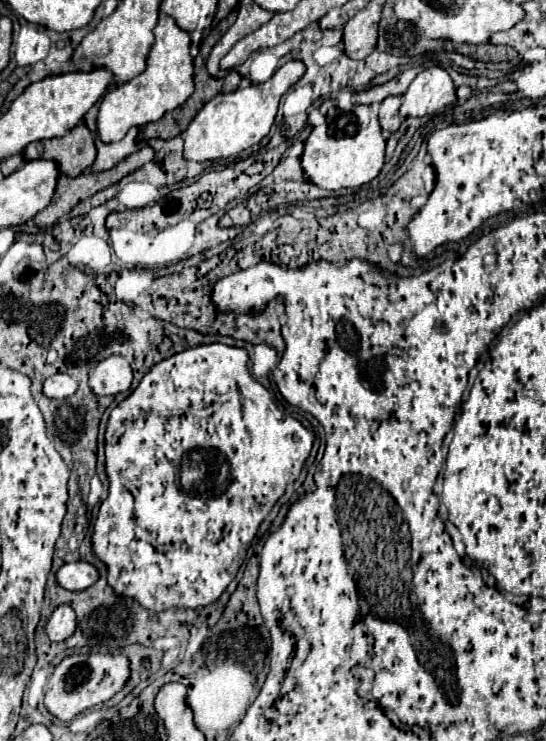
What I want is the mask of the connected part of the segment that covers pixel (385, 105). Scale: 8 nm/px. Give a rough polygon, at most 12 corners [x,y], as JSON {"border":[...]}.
{"border":[[400,96],[380,102],[378,122],[386,134],[400,128]]}

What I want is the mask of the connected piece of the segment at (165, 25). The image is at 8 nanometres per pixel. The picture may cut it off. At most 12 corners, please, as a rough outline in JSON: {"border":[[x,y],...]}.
{"border":[[160,14],[146,70],[108,90],[98,140],[158,122],[192,92],[190,38]]}

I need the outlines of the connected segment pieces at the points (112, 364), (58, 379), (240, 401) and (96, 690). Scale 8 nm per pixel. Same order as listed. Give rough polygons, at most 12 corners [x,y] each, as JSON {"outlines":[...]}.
{"outlines":[[[122,356],[102,360],[90,374],[96,396],[130,390],[134,380]],[[68,374],[44,380],[44,396],[64,400],[72,396],[78,382]],[[244,350],[110,414],[92,550],[148,610],[217,601],[312,436]],[[126,654],[66,656],[44,704],[62,722],[118,694]]]}

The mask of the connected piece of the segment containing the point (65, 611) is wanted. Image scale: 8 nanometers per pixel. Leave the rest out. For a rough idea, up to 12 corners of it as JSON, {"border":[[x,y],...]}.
{"border":[[58,606],[46,628],[52,642],[62,642],[76,630],[76,612]]}

